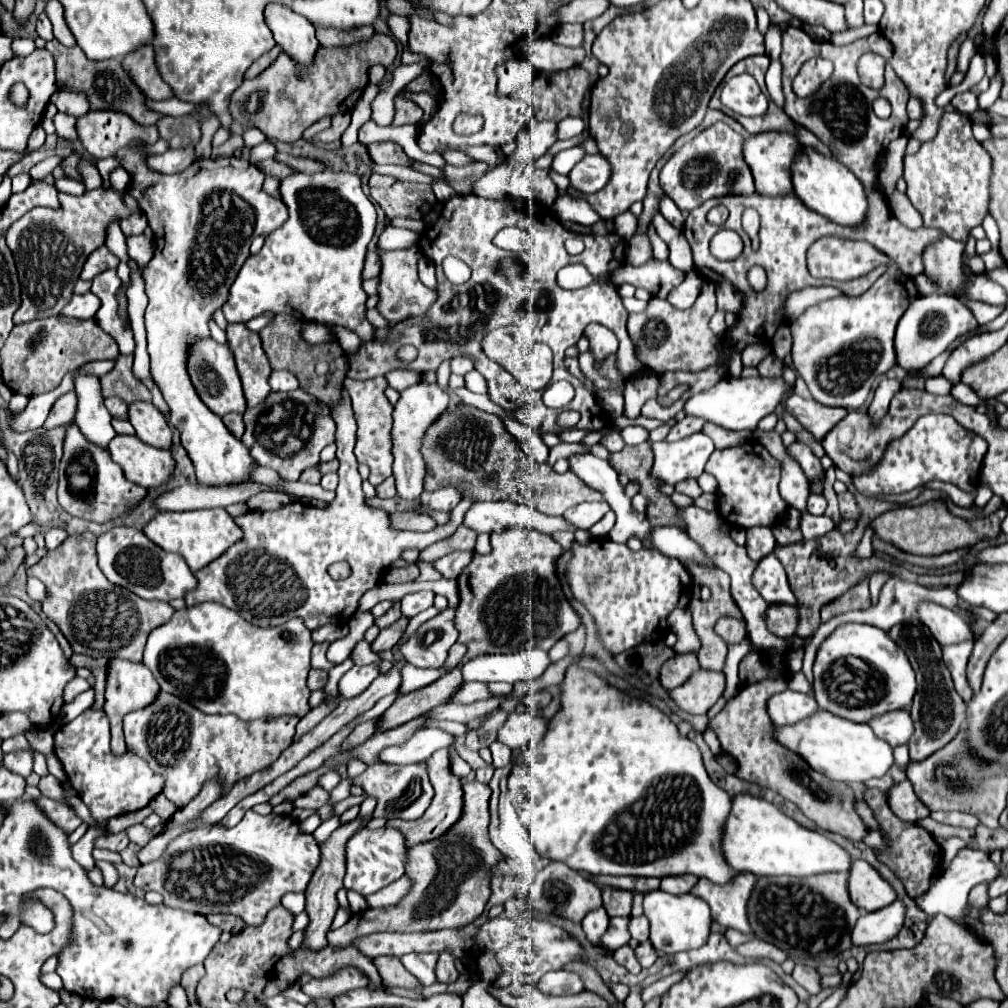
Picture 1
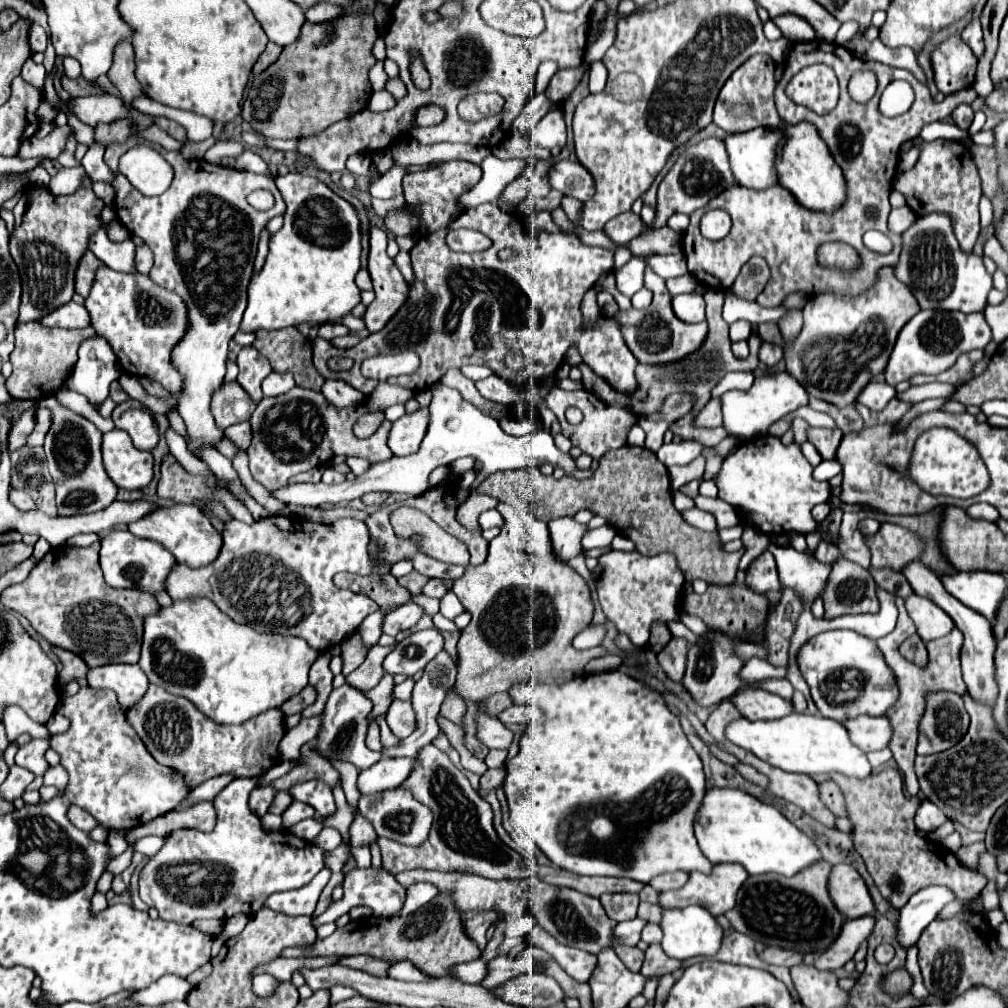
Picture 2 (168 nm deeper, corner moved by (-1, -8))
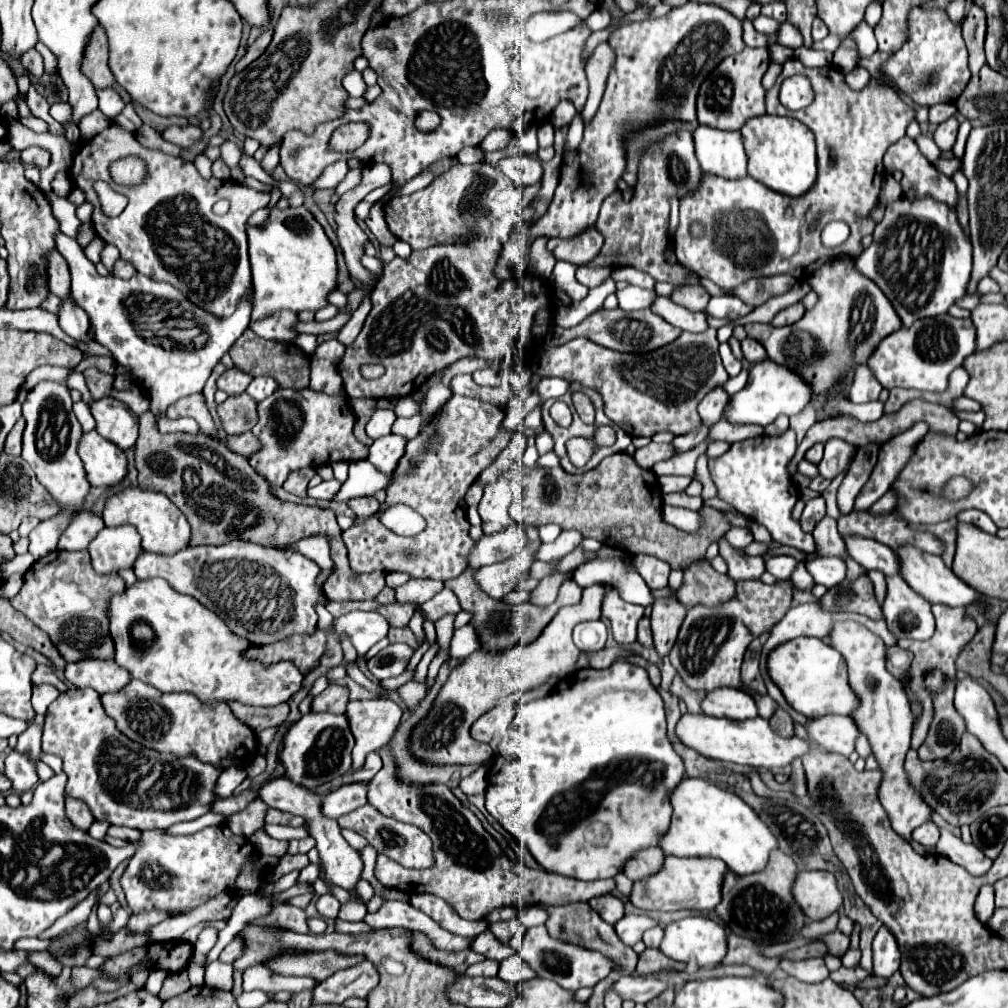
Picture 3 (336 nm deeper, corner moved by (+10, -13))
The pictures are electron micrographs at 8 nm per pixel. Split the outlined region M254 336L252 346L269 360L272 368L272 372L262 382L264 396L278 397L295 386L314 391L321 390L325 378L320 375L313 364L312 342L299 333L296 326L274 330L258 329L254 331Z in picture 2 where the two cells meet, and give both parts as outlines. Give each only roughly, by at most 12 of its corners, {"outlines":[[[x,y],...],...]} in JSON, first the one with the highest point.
{"outlines":[[[296,326],[254,331],[272,372],[321,390],[312,342]],[[271,372],[263,394],[278,397],[295,386],[289,372]]]}

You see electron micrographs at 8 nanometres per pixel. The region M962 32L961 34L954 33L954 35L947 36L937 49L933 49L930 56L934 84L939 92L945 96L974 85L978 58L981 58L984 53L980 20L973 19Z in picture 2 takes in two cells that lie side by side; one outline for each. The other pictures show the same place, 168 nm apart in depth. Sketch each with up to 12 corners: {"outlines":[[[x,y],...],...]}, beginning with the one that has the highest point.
{"outlines":[[[973,19],[960,35],[977,58],[984,53],[980,20]],[[959,33],[930,57],[943,95],[974,85],[978,58]]]}

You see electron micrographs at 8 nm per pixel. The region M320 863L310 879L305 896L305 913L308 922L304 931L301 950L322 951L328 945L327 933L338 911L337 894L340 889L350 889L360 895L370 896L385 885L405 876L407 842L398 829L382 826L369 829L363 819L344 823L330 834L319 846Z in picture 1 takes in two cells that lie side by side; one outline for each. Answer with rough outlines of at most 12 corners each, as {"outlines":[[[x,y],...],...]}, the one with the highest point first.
{"outlines":[[[367,822],[337,827],[319,846],[306,890],[301,950],[328,945],[343,889],[345,848]],[[361,828],[347,842],[343,889],[370,896],[405,876],[398,829]]]}

